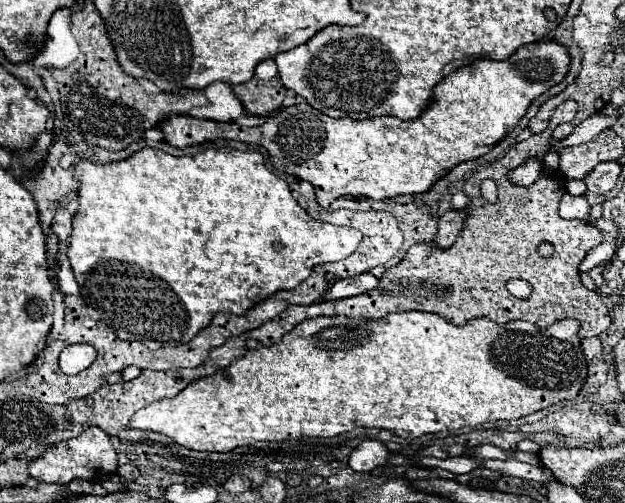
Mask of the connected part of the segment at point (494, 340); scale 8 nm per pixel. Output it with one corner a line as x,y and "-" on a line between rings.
404,311
404,313
390,313
376,321
356,321
348,317
318,317
298,323
290,333
282,337
280,343
270,347
258,347
258,343
250,343
250,351
242,357
230,363
224,369
218,369
210,377
202,377
194,383
190,383
186,389
182,389
172,399
162,399
156,403
150,403
148,407
140,409
128,423
130,429
150,429
168,435
176,443
194,449
194,451
218,451
226,453
240,445
252,445
256,441
288,441
288,439
300,439
300,437
334,437
346,431
352,431
356,427
380,427
396,433
404,439
414,439
424,433
438,433
438,431
454,431
462,427
474,427
488,421
510,421
524,417
528,413
534,413
538,409
550,407
562,399
576,399
584,379
586,379
586,359
580,349
578,339
578,321
574,319
562,319
550,325
548,329
540,329
528,321
508,321
504,325
494,323
486,317
474,319
462,327
456,327
442,317
434,313
422,313
422,311

